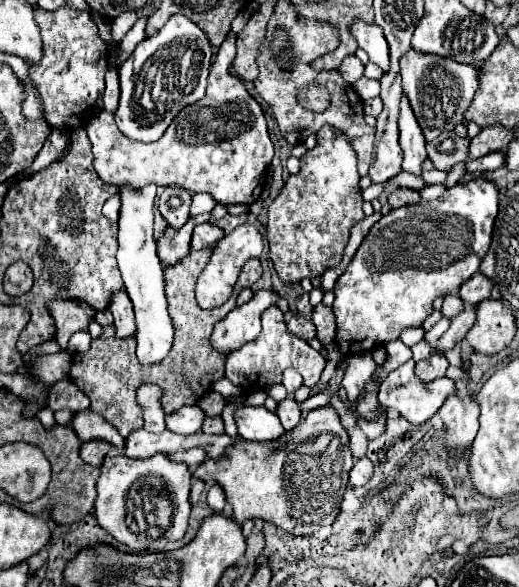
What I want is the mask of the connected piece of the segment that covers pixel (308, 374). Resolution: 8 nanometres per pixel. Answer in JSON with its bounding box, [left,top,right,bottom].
[225,307,325,393]

